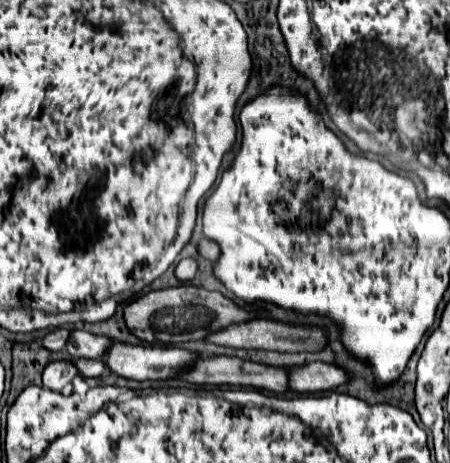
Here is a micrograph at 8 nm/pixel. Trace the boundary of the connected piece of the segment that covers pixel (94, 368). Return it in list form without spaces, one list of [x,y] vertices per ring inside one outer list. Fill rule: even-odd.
[[[78,359],[74,363],[76,363],[76,367],[80,369],[80,373],[84,377],[100,377],[108,371],[108,367],[102,359]]]

